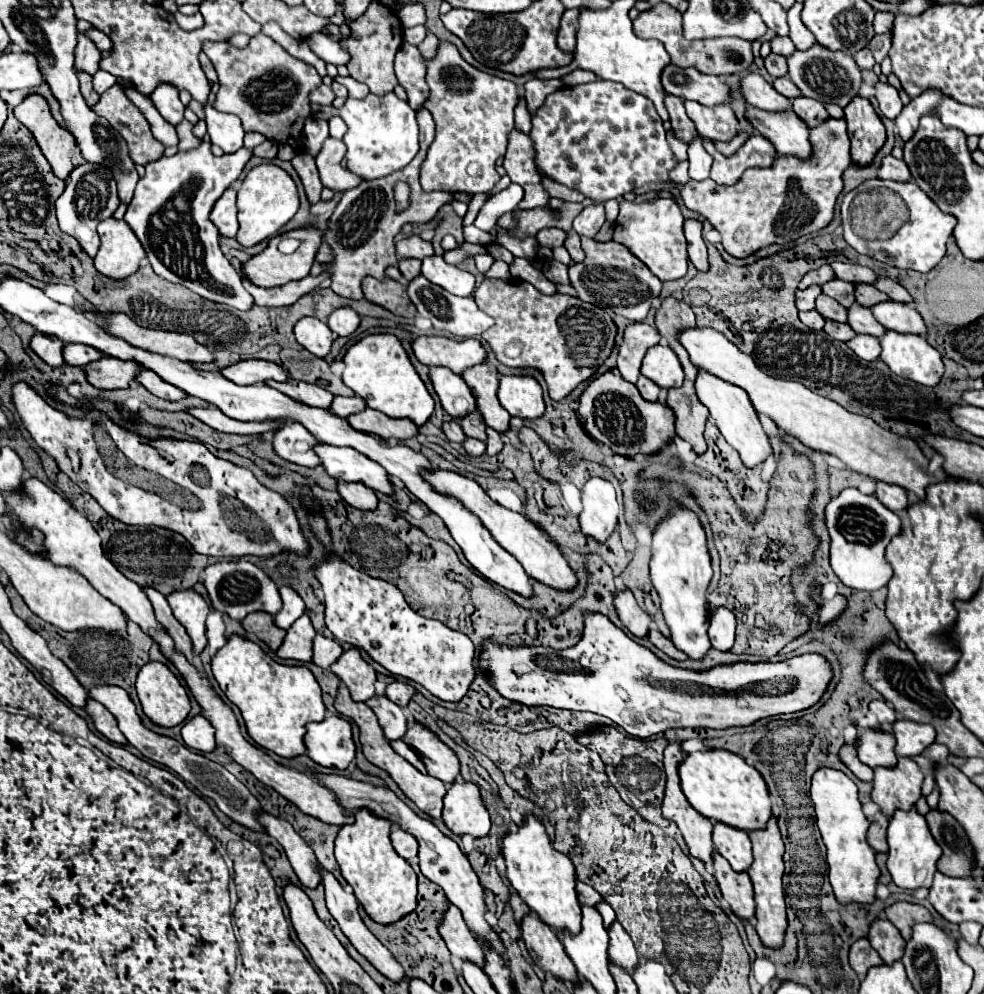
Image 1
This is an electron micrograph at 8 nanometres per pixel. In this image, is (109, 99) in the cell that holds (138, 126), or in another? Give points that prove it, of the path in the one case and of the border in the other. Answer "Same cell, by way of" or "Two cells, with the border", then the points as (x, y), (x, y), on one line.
Same cell, by way of (132, 126)

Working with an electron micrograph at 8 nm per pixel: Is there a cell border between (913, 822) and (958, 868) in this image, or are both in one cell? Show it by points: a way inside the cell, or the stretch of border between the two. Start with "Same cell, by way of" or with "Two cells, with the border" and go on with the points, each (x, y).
Two cells, with the border (925, 813), (930, 833), (942, 848), (942, 856), (937, 862), (937, 870)

